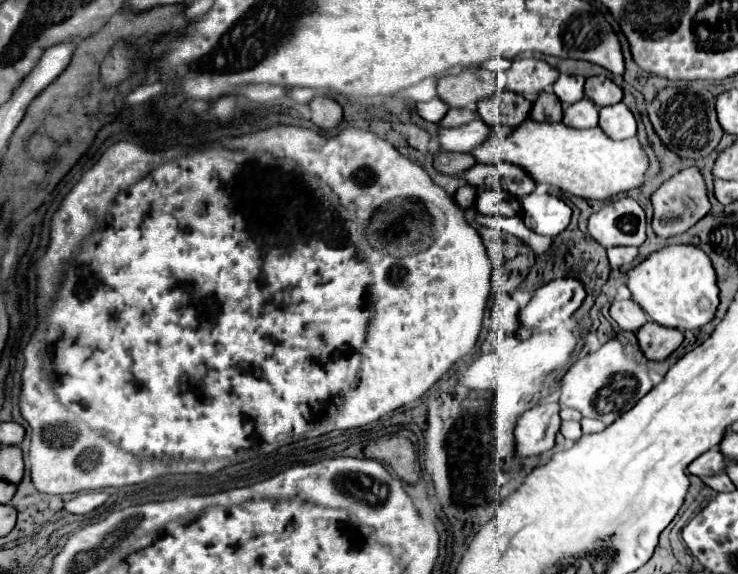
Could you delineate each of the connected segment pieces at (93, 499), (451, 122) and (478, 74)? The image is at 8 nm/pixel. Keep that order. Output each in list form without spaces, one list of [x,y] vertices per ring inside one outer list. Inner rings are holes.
[[[88,491],[88,493],[80,493],[80,495],[74,497],[72,501],[68,501],[68,503],[64,505],[64,509],[70,511],[70,513],[84,515],[84,513],[100,507],[106,499],[108,499],[108,493],[106,493],[106,491]]]
[[[450,109],[444,115],[444,119],[440,121],[440,127],[460,127],[474,119],[476,119],[476,111],[472,111],[472,109]]]
[[[484,67],[466,69],[460,75],[438,79],[438,97],[448,107],[476,107],[480,99],[496,93],[496,75]]]

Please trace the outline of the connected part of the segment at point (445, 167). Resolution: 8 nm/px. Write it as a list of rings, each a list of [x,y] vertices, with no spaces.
[[[446,153],[446,157],[446,163],[442,163],[440,159],[434,161],[434,167],[444,175],[462,175],[464,171],[476,165],[476,159],[470,153]]]

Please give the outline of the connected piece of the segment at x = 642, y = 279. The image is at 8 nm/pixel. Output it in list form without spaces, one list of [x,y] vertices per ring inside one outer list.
[[[670,245],[652,253],[646,261],[628,271],[628,287],[632,299],[658,325],[680,331],[704,327],[714,319],[720,305],[720,289],[712,261],[694,245]]]

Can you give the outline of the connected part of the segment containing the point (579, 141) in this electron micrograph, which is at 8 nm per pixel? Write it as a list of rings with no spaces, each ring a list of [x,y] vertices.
[[[528,119],[504,139],[490,137],[476,147],[472,155],[478,163],[508,161],[520,165],[532,175],[532,179],[536,179],[536,183],[558,185],[562,191],[594,201],[608,201],[642,187],[644,173],[648,171],[648,155],[638,137],[616,141],[608,139],[608,135],[596,135],[596,131],[600,131],[600,127],[574,129],[564,123],[536,123]]]

